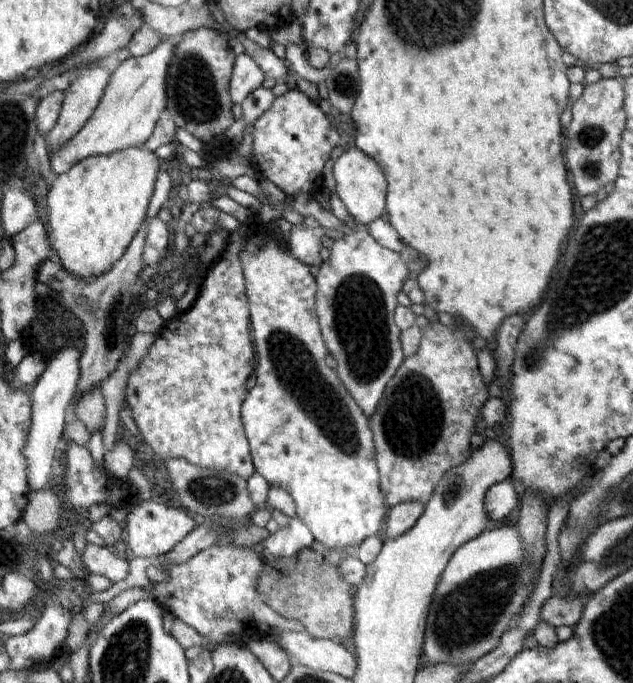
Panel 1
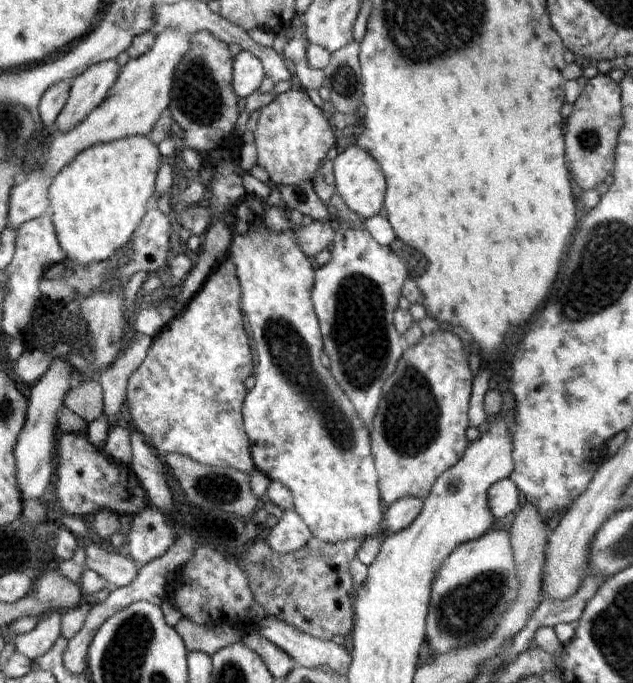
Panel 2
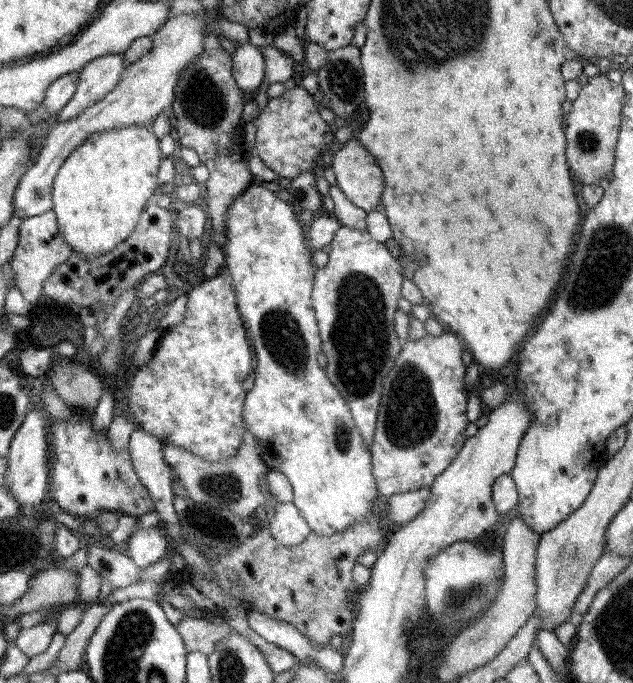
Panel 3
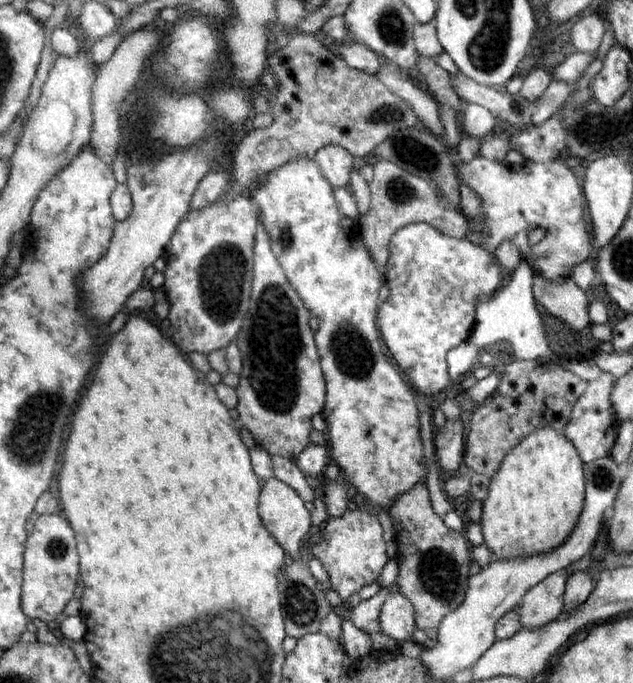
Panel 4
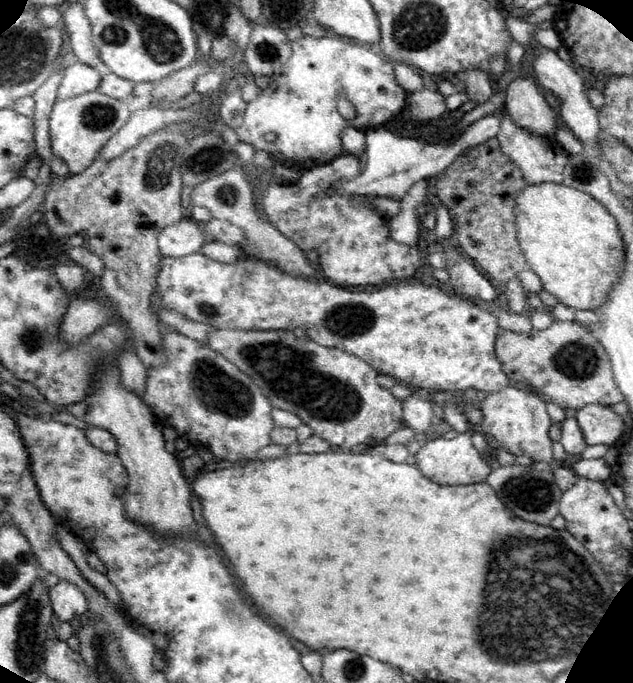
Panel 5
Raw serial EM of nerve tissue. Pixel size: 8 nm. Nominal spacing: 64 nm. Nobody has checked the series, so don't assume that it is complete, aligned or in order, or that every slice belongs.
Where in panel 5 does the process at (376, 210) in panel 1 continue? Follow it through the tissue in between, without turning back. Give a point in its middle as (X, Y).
(455, 461)

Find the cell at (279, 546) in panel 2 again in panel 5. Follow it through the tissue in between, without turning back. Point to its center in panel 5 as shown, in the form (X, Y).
(181, 237)

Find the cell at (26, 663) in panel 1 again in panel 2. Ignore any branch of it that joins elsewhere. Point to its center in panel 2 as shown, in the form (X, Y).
(34, 645)

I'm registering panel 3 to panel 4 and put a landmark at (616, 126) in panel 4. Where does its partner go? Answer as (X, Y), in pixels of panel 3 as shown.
(8, 543)

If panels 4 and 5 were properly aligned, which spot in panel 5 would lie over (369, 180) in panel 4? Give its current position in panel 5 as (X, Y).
(207, 212)

